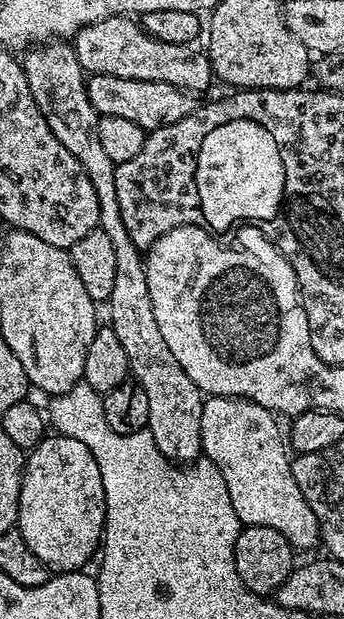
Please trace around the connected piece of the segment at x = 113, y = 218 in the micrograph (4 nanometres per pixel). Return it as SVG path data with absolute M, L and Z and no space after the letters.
M64 40L31 47L23 55L22 65L30 96L34 96L38 112L42 112L46 124L50 124L50 132L54 132L54 136L58 136L58 144L62 144L62 148L66 148L66 152L70 152L70 156L82 164L86 176L90 176L90 184L94 184L94 196L98 196L100 213L98 229L106 232L114 244L116 274L114 292L110 292L106 303L107 321L126 352L129 375L142 388L142 392L146 392L146 400L150 403L147 430L154 436L154 444L173 464L191 464L202 454L200 429L204 398L194 380L186 376L182 364L178 364L174 352L170 352L158 328L154 303L150 300L150 284L146 280L146 258L134 240L130 240L126 224L122 224L118 188L114 184L117 163L106 156L98 141L101 115L97 114L94 104L90 104L86 71L78 64L75 49Z

